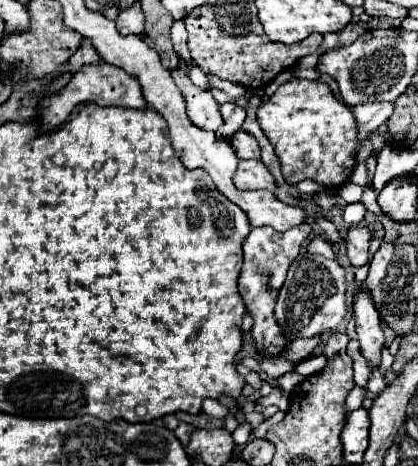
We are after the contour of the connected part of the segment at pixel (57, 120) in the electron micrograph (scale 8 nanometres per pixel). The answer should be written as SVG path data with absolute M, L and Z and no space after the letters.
M88 64L82 66L72 80L68 82L68 86L64 86L64 90L60 90L60 94L56 94L56 98L52 98L52 102L48 102L48 106L44 106L44 110L40 110L40 122L42 122L42 130L52 130L58 124L66 122L66 118L70 116L70 112L74 110L76 104L80 102L94 102L100 106L124 106L124 108L148 108L144 96L142 96L142 88L138 84L136 76L130 76L128 72L112 66L112 64Z

